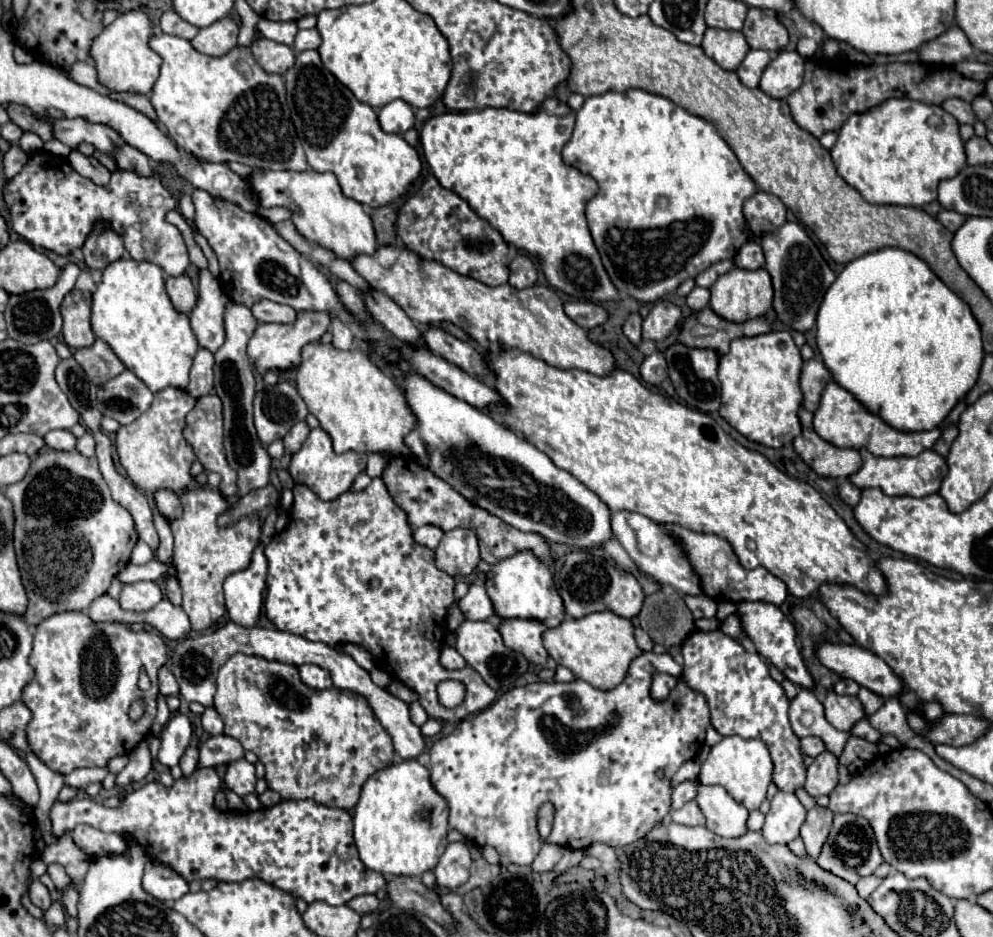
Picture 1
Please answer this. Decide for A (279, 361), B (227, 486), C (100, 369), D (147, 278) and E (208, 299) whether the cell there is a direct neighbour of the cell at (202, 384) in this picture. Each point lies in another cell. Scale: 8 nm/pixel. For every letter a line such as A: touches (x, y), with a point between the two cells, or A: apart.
A: apart
B: touches (204, 395)
C: apart
D: touches (190, 368)
E: touches (207, 349)

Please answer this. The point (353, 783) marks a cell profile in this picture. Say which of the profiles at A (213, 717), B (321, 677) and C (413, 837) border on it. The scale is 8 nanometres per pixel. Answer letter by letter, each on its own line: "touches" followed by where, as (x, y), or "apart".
A: touches (220, 716)
B: touches (310, 686)
C: touches (366, 781)

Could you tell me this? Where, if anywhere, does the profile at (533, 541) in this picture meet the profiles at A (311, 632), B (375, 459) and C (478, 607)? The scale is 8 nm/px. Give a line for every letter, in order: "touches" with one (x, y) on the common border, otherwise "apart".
A: touches (396, 503)
B: touches (384, 468)
C: apart

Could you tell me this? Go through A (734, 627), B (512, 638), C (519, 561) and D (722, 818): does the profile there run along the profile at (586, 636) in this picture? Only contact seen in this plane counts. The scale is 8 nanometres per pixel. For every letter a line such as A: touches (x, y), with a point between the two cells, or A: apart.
A: apart
B: touches (543, 644)
C: touches (558, 625)
D: apart

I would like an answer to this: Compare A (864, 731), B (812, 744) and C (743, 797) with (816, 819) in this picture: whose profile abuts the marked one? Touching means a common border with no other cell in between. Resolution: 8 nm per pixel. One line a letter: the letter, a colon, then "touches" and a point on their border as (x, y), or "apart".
A: apart
B: apart
C: apart

